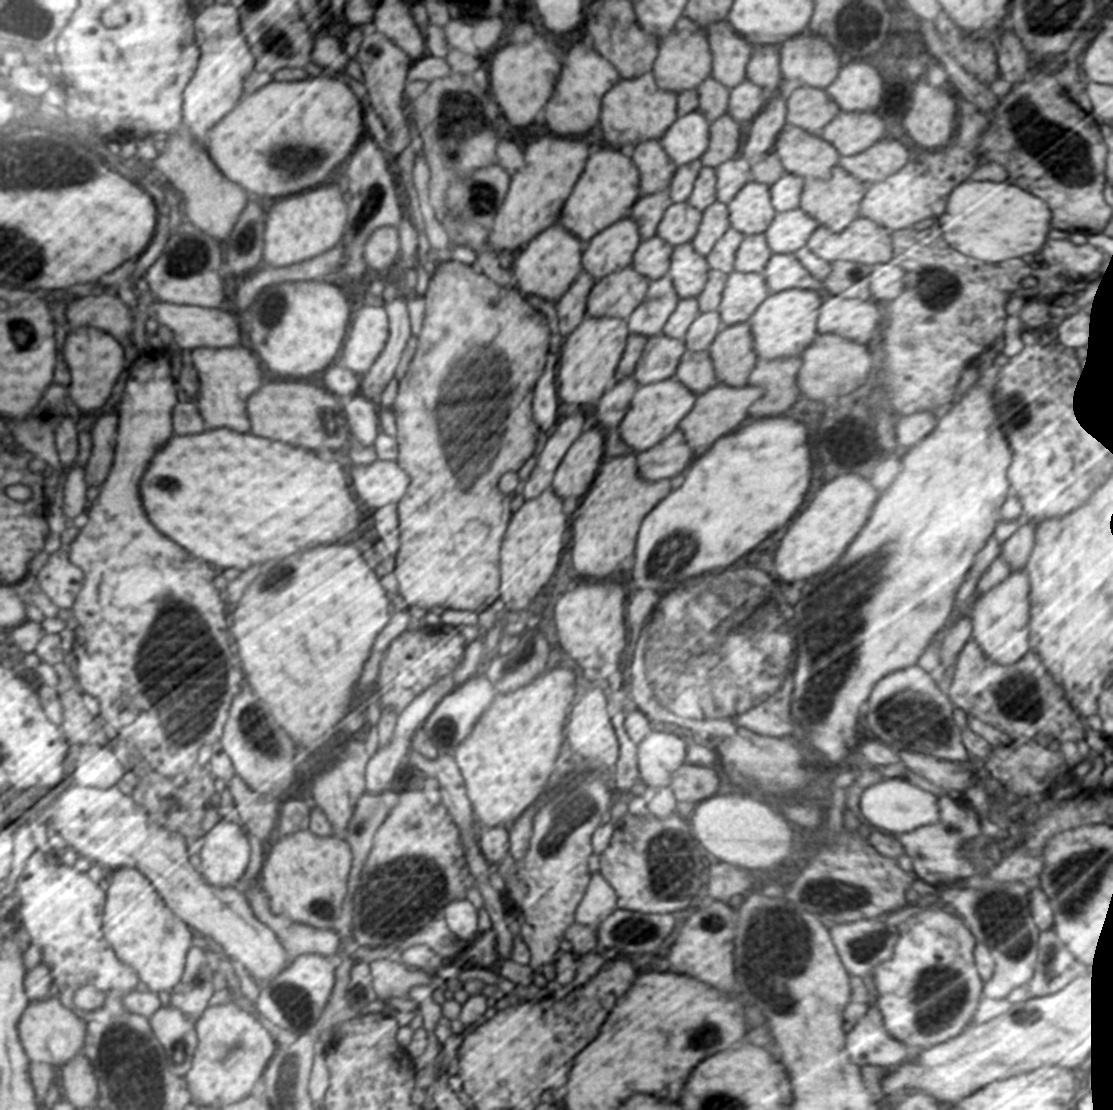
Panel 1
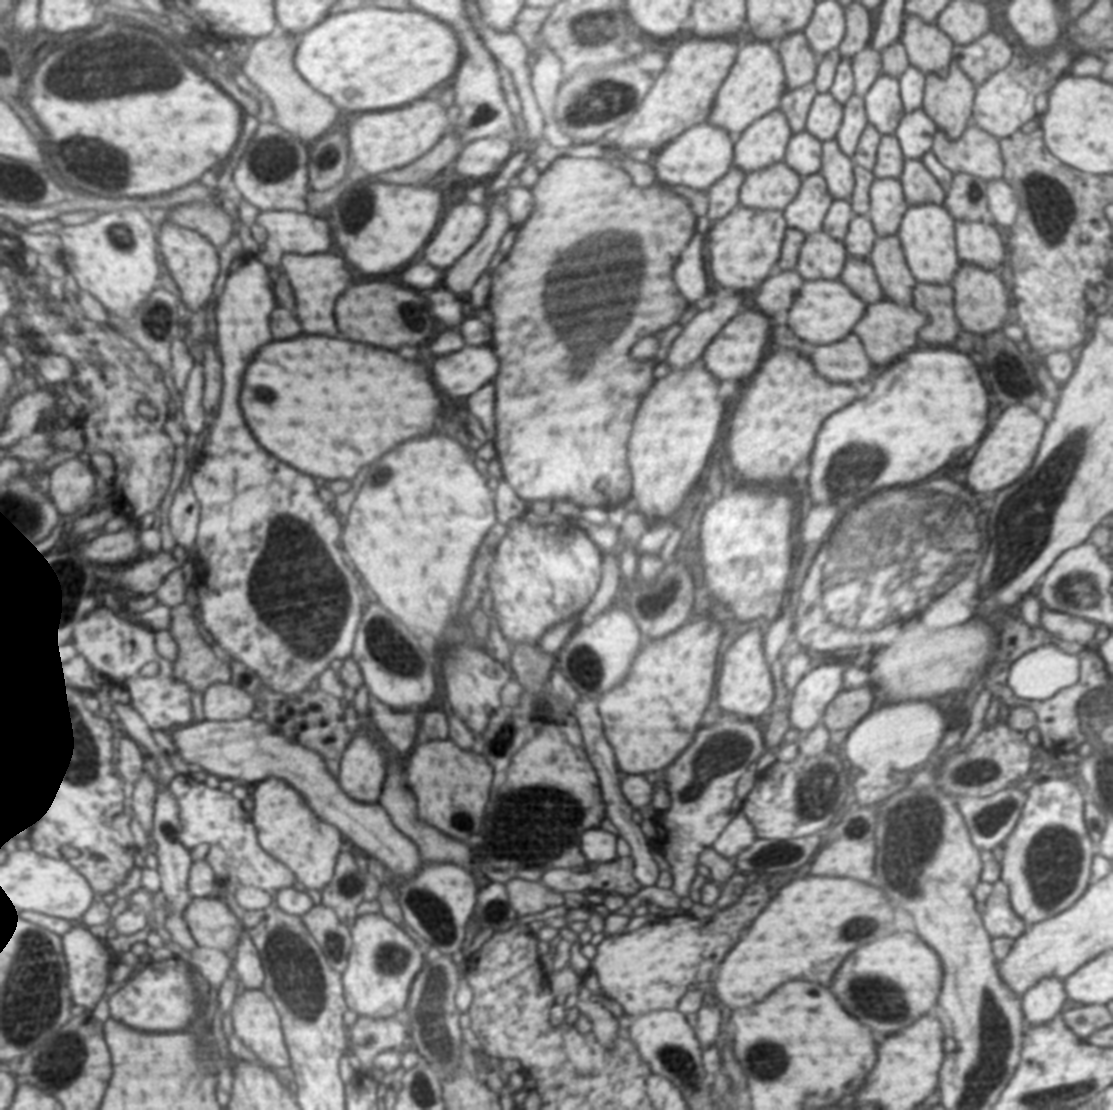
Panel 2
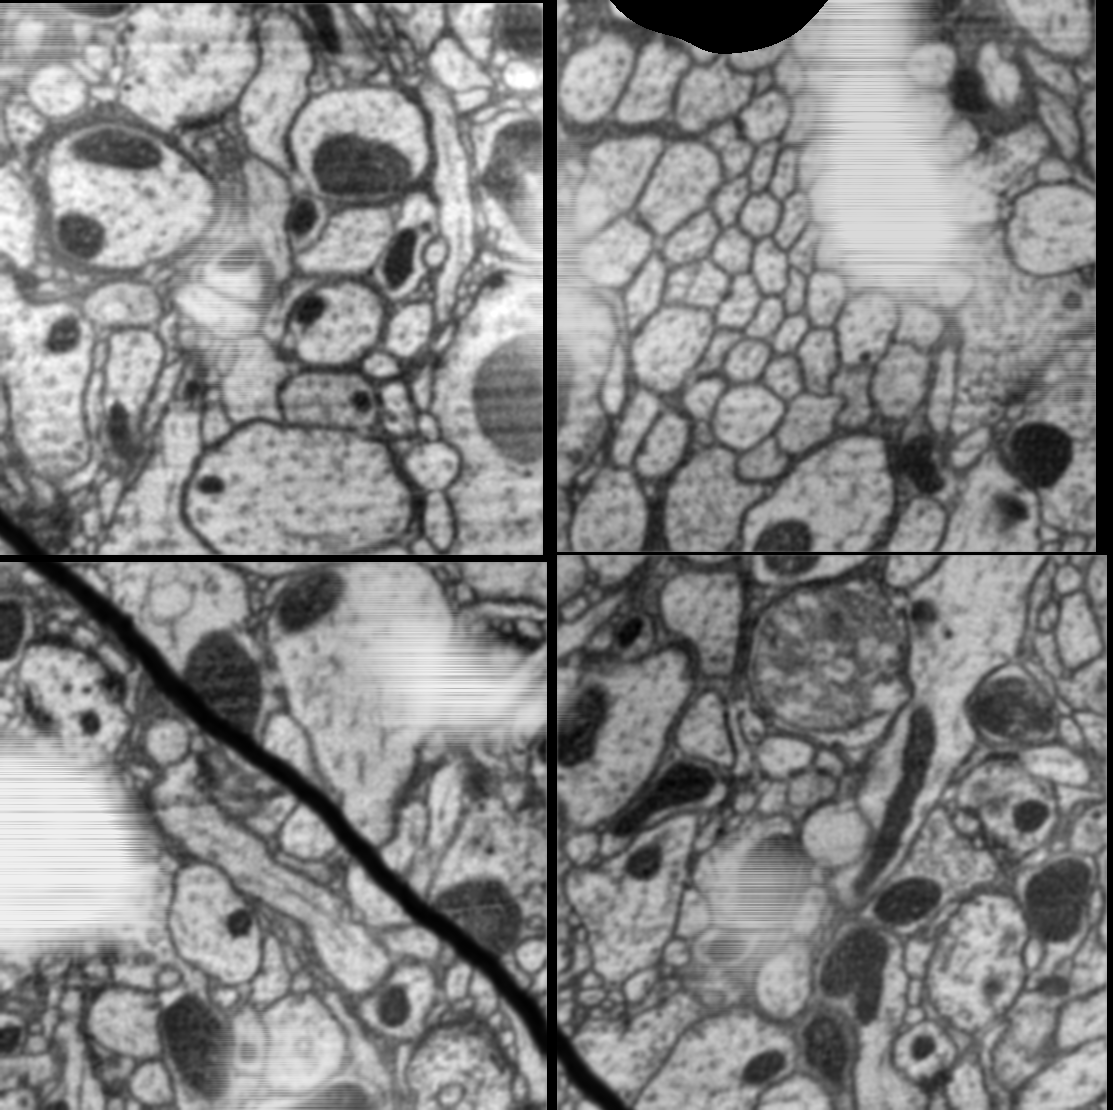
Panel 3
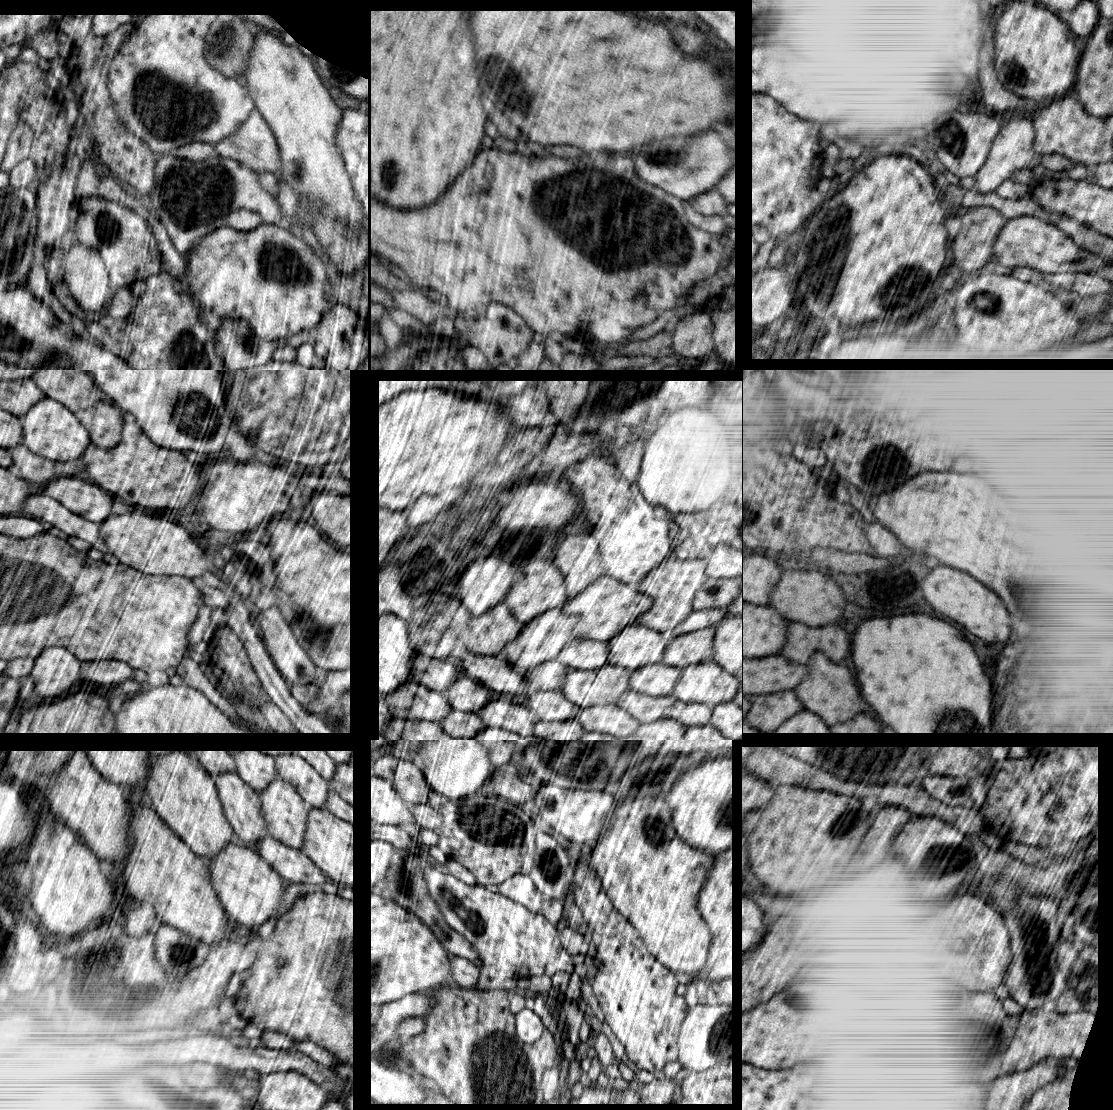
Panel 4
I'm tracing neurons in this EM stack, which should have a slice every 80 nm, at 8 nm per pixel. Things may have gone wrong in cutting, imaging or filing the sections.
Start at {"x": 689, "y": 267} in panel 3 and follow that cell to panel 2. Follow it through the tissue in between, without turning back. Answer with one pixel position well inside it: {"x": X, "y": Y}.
{"x": 776, "y": 187}

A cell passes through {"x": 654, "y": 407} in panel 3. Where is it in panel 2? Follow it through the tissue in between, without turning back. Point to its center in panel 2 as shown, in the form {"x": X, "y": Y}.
{"x": 687, "y": 350}

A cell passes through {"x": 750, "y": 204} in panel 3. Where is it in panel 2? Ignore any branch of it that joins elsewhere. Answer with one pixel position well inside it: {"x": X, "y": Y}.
{"x": 826, "y": 118}

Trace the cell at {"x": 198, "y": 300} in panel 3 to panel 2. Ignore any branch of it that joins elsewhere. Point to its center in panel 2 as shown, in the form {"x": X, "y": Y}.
{"x": 288, "y": 232}

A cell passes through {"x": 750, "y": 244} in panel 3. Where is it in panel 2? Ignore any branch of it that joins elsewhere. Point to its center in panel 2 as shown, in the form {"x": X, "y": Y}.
{"x": 805, "y": 156}

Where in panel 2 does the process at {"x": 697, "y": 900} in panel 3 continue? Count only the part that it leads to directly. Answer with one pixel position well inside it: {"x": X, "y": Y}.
{"x": 739, "y": 835}

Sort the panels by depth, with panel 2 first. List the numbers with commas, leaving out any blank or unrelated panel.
2, 1, 4, 3

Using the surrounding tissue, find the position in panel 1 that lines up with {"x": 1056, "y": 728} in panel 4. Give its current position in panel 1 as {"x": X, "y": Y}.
{"x": 686, "y": 642}

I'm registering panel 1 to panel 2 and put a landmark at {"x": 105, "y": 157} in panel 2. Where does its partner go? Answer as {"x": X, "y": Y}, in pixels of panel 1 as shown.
{"x": 19, "y": 251}

